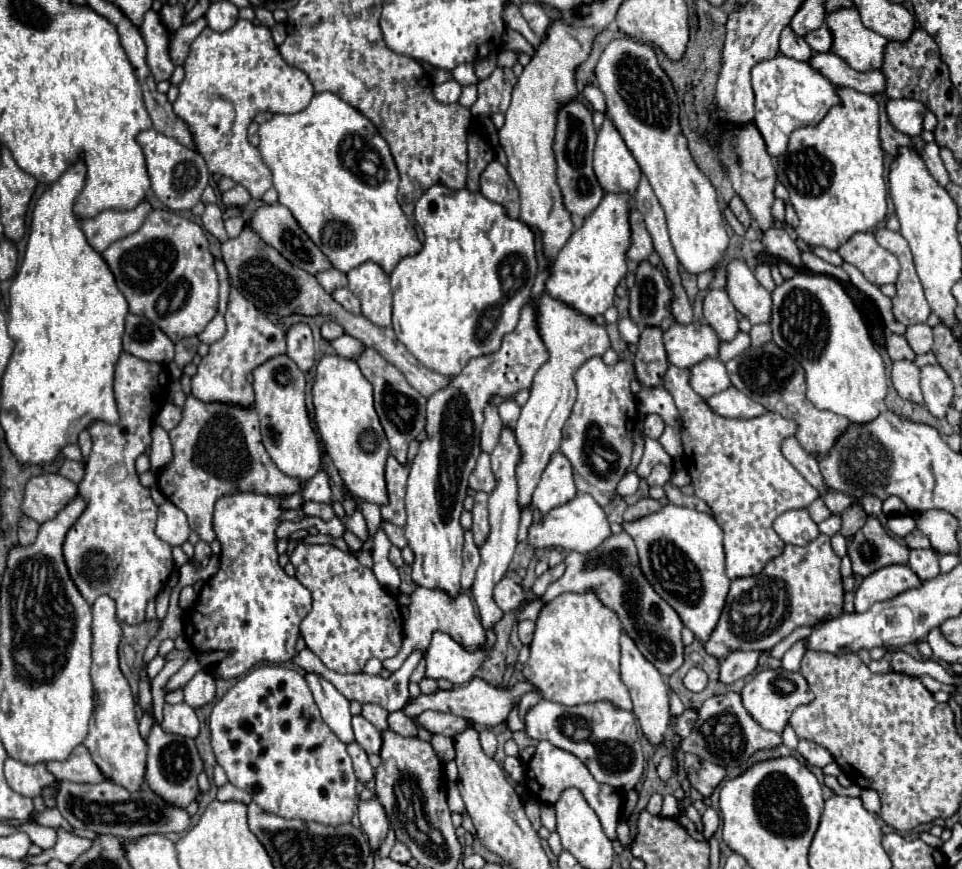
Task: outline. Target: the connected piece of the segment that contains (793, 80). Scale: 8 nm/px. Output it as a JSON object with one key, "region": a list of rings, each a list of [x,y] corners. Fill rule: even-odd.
{"region":[[[778,54],[772,60],[762,60],[752,68],[752,88],[754,88],[754,96],[756,96],[756,116],[754,116],[754,124],[758,126],[770,156],[780,156],[786,150],[788,144],[788,136],[794,128],[800,128],[804,124],[814,122],[814,118],[820,114],[820,110],[826,114],[834,104],[838,104],[838,94],[836,88],[830,80],[826,80],[820,72],[814,72],[810,68],[808,62],[798,62],[794,58],[782,56]],[[778,94],[796,94],[798,102],[802,100],[804,108],[806,108],[806,122],[798,120],[792,114],[778,114]]]}

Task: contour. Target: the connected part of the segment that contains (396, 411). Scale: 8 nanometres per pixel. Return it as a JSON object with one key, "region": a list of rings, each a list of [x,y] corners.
{"region":[[[366,348],[366,352],[356,362],[358,362],[362,374],[368,378],[368,382],[372,382],[372,386],[374,386],[374,406],[380,416],[386,438],[390,442],[390,454],[400,464],[406,464],[408,444],[424,430],[426,398],[420,392],[416,392],[414,388],[410,388],[410,384],[402,376],[402,372],[398,372],[398,368],[388,364],[378,352],[374,352],[374,348]]]}

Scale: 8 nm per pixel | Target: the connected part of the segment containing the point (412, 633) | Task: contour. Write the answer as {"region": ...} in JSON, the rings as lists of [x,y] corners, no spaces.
{"region":[[[418,588],[418,590],[414,590],[410,594],[410,606],[408,606],[408,618],[406,618],[406,624],[404,624],[404,642],[402,642],[402,648],[400,648],[400,652],[396,656],[384,660],[384,668],[390,670],[390,672],[396,672],[414,650],[426,652],[426,648],[430,646],[432,632],[436,632],[436,630],[442,630],[442,632],[450,634],[466,650],[476,650],[486,640],[484,628],[480,628],[480,626],[482,624],[476,618],[474,604],[472,604],[472,600],[470,600],[470,596],[466,592],[450,596],[448,592],[444,592],[440,588],[434,588],[434,590],[430,590],[430,588]]]}

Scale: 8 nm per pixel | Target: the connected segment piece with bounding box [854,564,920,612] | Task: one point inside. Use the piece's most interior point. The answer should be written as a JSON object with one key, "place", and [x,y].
{"place":[887,582]}

